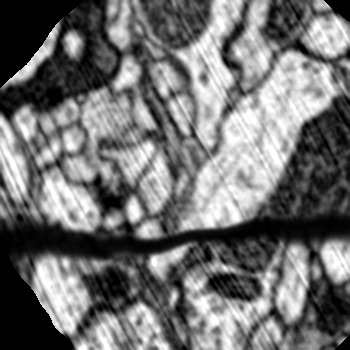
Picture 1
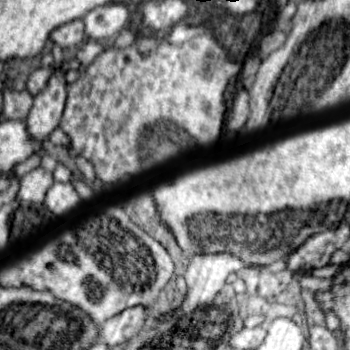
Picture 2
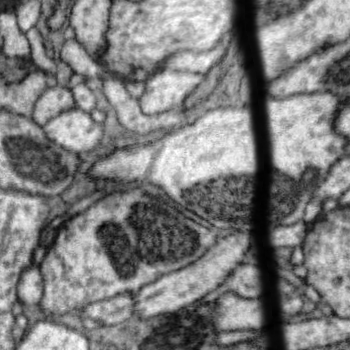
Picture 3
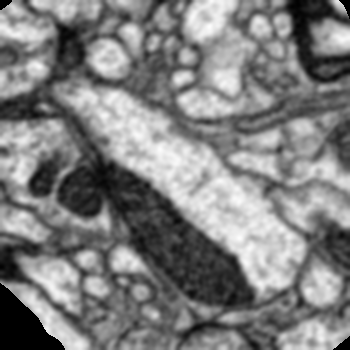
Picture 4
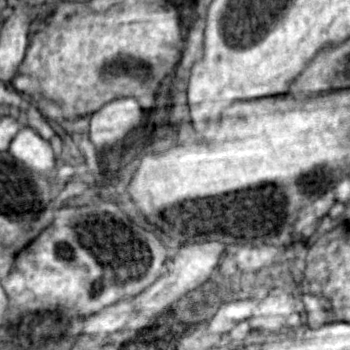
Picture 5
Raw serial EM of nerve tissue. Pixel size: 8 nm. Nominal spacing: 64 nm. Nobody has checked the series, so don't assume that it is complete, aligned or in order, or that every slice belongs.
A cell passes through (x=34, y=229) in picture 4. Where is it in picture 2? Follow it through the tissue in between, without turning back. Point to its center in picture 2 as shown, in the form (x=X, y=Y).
(x=207, y=274)

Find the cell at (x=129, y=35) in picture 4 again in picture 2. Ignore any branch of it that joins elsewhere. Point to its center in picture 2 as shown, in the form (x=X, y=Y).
(x=33, y=187)

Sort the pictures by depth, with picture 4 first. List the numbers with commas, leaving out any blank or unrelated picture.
4, 1, 3, 5, 2

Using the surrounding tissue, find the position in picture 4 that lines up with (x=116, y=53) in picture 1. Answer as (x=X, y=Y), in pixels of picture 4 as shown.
(x=330, y=79)

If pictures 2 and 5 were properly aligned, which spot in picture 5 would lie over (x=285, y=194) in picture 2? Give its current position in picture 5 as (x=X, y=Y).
(x=273, y=168)

